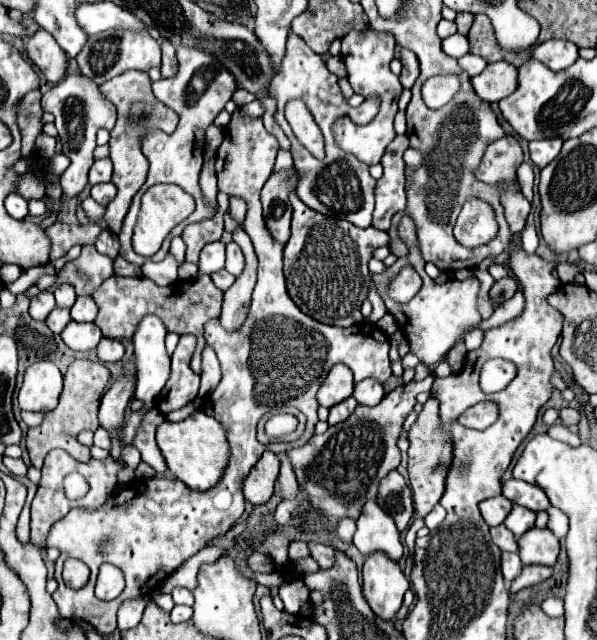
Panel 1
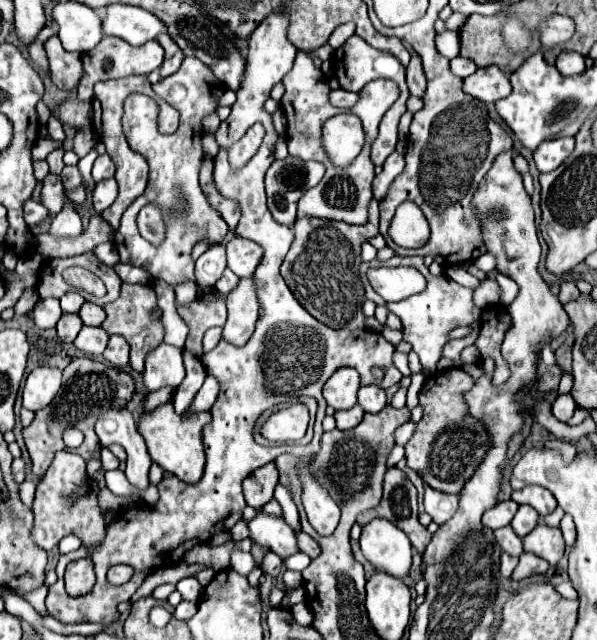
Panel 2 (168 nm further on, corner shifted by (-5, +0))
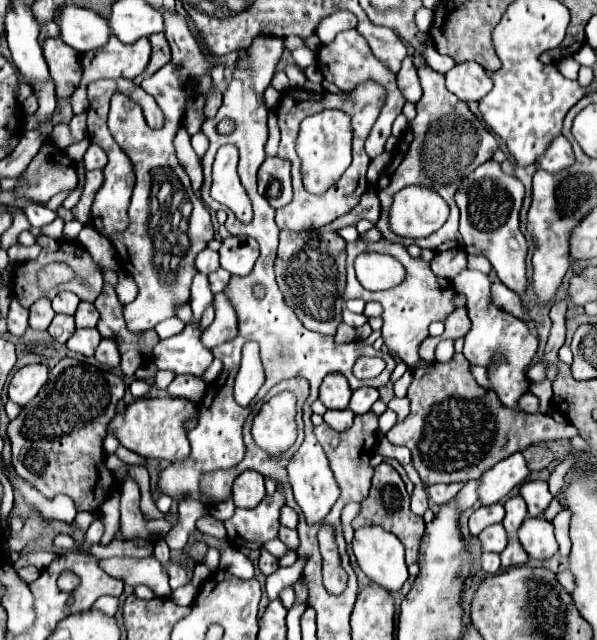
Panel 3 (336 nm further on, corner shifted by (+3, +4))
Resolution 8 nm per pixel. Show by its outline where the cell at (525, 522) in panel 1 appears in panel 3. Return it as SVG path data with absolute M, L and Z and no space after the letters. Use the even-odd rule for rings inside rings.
M518 495L518 497L510 497L506 503L504 503L504 509L506 509L506 517L504 517L504 527L506 527L506 533L516 533L518 527L522 525L522 521L528 517L526 513L526 503L524 499Z

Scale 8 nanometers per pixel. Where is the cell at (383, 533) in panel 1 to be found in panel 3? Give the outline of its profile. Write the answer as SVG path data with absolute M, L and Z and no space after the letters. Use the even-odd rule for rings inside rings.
M376 525L362 527L354 531L352 549L360 569L372 583L390 593L406 583L408 569L404 563L404 547L392 533Z

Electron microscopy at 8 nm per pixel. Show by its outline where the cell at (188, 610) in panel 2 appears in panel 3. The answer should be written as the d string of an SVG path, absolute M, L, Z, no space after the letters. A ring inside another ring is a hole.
M190 583L172 591L172 601L178 605L192 605L194 599L196 599L196 587Z

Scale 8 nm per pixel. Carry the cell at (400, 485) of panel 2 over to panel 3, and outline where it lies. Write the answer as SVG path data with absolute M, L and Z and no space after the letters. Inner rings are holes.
M386 461L374 469L370 495L362 501L362 511L352 521L354 529L366 527L366 525L380 525L382 529L394 533L406 549L406 565L412 565L418 561L418 547L420 547L420 539L424 535L424 521L422 521L422 517L418 517L410 511L410 495L406 493L406 485L404 485L402 477L398 475L398 471Z

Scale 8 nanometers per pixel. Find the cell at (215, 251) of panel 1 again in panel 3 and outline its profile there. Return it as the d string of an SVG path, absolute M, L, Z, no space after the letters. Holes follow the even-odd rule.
M204 249L204 251L198 253L198 257L196 257L196 269L198 269L200 273L208 275L208 273L216 271L218 267L220 267L220 263L218 263L218 253L216 253L216 251Z

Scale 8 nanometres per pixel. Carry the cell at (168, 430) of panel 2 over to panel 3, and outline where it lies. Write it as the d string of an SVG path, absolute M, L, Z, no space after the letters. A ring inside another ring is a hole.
M142 397L126 405L122 413L116 413L116 417L108 425L108 433L112 433L120 445L126 449L146 457L146 459L164 459L170 463L182 461L188 457L190 443L186 439L184 423L196 415L194 405L186 399L178 397Z

